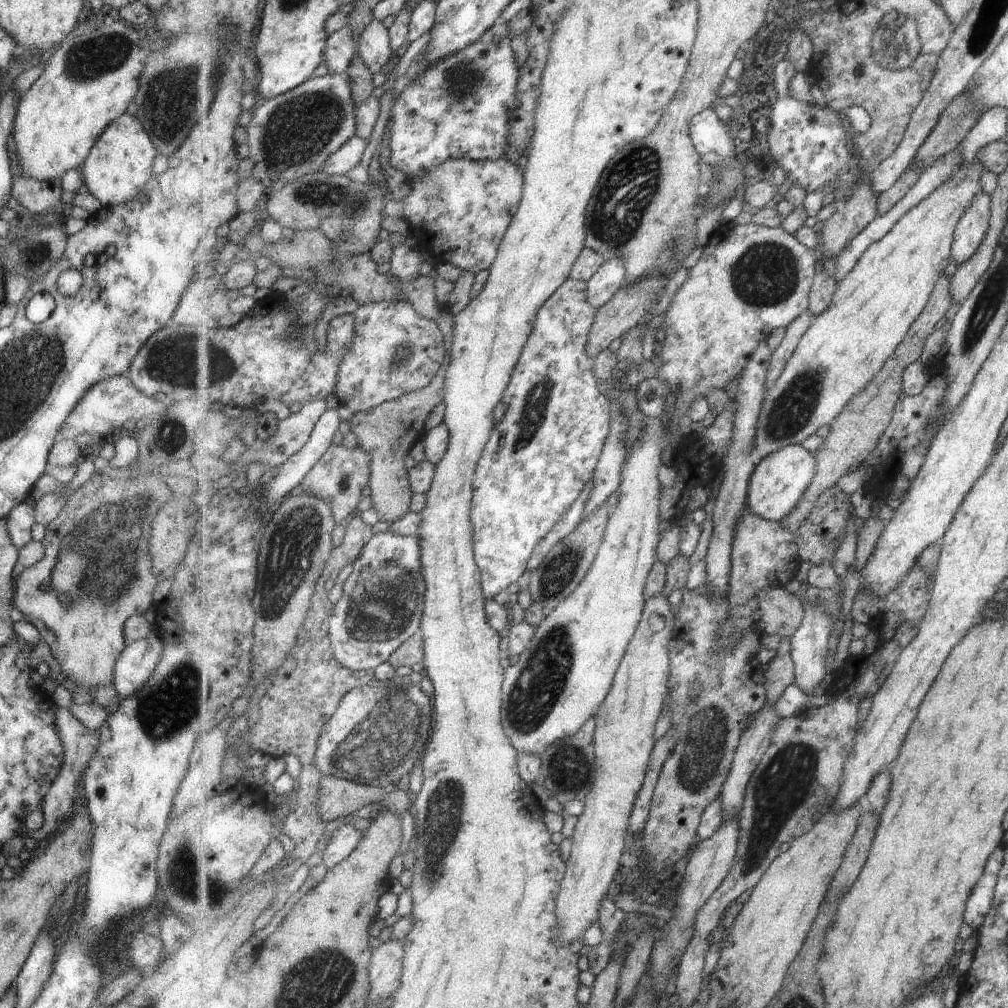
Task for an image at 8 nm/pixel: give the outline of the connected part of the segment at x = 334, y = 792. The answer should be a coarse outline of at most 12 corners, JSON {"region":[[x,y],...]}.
{"region":[[336,776],[320,780],[322,822],[337,820],[375,802],[383,787]]}

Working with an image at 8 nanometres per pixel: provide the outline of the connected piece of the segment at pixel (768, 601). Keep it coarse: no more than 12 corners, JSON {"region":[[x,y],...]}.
{"region":[[782,587],[757,594],[762,636],[793,637],[805,601]]}

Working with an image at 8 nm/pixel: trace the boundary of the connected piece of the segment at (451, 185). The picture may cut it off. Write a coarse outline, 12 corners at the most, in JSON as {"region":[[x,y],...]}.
{"region":[[508,159],[407,178],[410,234],[438,263],[490,270],[524,198]]}

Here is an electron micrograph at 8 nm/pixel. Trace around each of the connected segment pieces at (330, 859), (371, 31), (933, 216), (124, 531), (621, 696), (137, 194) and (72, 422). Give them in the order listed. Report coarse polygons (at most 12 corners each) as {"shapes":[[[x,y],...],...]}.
{"shapes":[[[349,824],[331,832],[322,863],[340,865],[360,845],[361,832]],[[373,20],[362,34],[362,59],[373,74],[394,53],[390,32]],[[981,162],[838,282],[758,421],[758,458],[830,428],[924,314]],[[91,475],[12,606],[93,702],[153,606],[148,540],[181,486]],[[649,598],[595,715],[597,777],[557,900],[600,924],[669,696],[676,616]],[[123,111],[79,166],[103,207],[143,201],[155,150]],[[126,374],[94,382],[59,425],[58,438],[101,439],[126,420],[168,406]]]}

